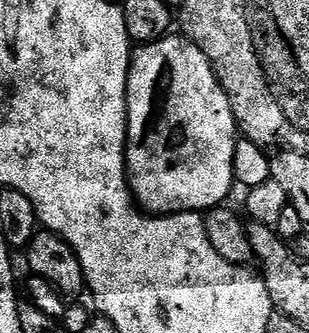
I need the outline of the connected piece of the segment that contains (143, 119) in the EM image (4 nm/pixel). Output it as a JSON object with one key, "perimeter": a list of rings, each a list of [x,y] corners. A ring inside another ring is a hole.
{"perimeter":[[[169,34],[163,40],[153,44],[139,45],[133,51],[132,65],[128,71],[128,146],[124,150],[124,162],[128,170],[128,186],[133,197],[145,213],[154,216],[173,216],[179,212],[198,212],[204,214],[209,209],[219,208],[234,189],[234,150],[238,139],[236,119],[230,110],[230,102],[224,93],[224,87],[218,82],[206,54],[198,50],[180,34]]]}

